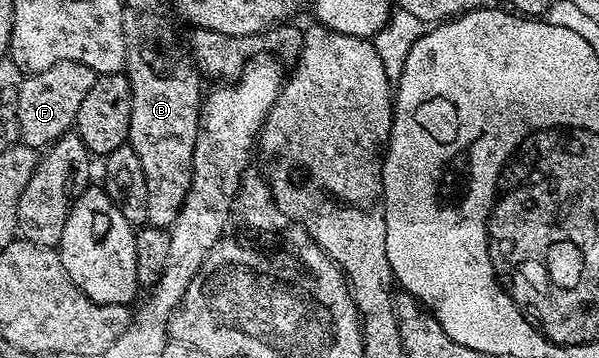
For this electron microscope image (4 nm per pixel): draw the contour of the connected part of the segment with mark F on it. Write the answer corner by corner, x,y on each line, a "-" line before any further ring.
65,60
48,70
29,73
18,85
18,139
32,149
42,150
74,128
80,102
92,90
96,73
80,62

